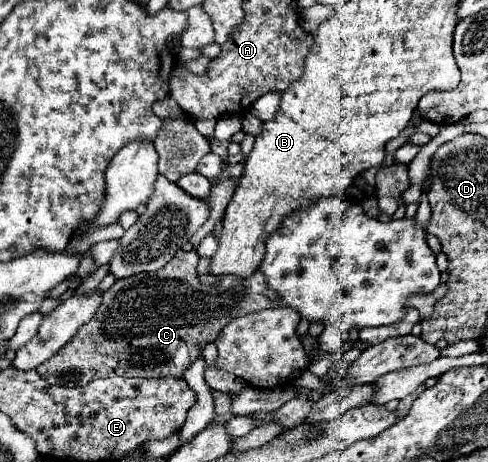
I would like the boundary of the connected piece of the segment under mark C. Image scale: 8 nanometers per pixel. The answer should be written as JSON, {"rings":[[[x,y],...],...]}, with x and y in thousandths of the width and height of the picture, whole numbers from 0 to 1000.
{"rings":[[[367,543],[359,556],[322,591],[285,591],[260,604],[248,604],[227,617],[227,626],[215,630],[211,656],[199,669],[195,686],[154,721],[154,729],[113,764],[113,773],[96,777],[88,790],[76,794],[84,816],[121,838],[170,838],[186,820],[215,820],[236,812],[256,816],[371,816],[375,803],[412,768],[416,747],[428,738],[441,738],[453,712],[498,682],[551,669],[551,665],[576,665],[572,639],[559,634],[559,626],[547,617],[535,587],[523,587],[510,600],[482,600],[482,595],[453,595],[449,617],[416,617],[404,604],[400,578],[404,578],[404,548],[400,543]]]}

